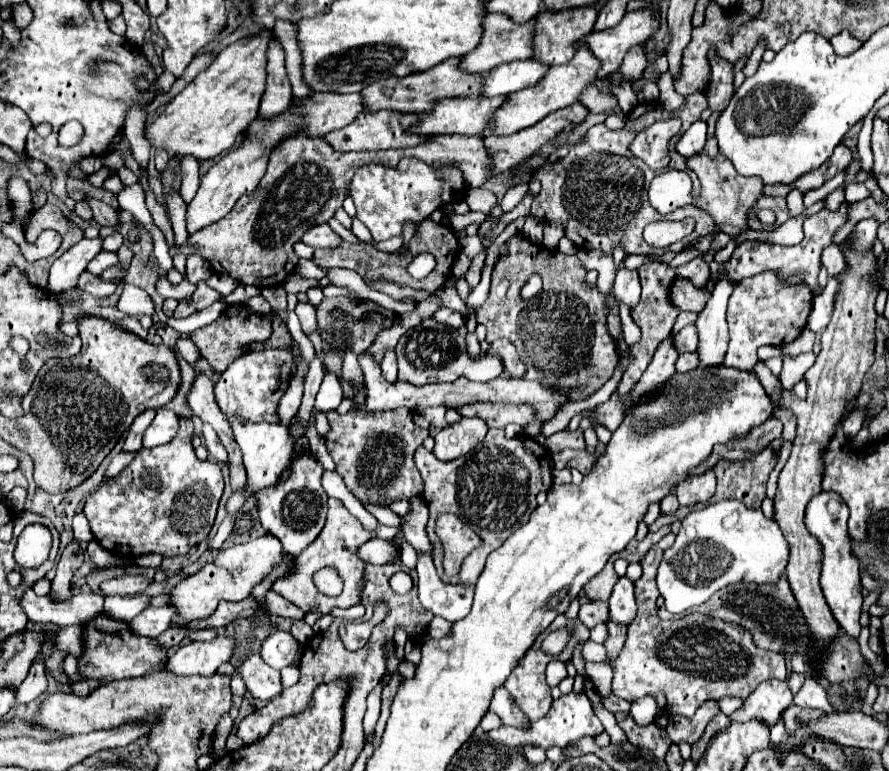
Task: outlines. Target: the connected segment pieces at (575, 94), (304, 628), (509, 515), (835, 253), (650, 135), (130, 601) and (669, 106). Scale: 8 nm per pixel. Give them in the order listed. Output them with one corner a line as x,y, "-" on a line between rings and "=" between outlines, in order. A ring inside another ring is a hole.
588,46
580,48
574,56
574,60
570,60
572,64
566,64
566,66
552,66
550,72
532,88
524,88
524,90
518,90
514,94
510,94
510,100
506,102
506,108
502,108
502,112
496,112
494,114
494,124
498,124
498,132
486,132
486,136
490,134
512,134
512,132
518,132
518,130
524,130
536,122
540,122
542,118
546,118
550,112
556,112
560,108
566,108
574,102
580,100
582,92
588,88
588,86
594,86
600,76
600,60
592,54
592,50
=
302,620
302,622
296,622
296,624
290,628
290,632
292,632
292,636
298,638
302,644
308,644
308,640
314,636
312,626
308,626
304,620
=
488,430
484,444
478,444
470,454
442,462
430,450
418,448
414,454
416,468
424,480
424,500
430,508
428,530
434,530
434,522
440,514
454,514
482,536
484,544
470,552
458,576
450,578
454,584
476,586
478,576
484,570
484,562
492,550
512,536
520,524
526,524
530,514
536,510
536,494
552,486
550,454
534,438
520,436
520,440
506,440
504,430
=
833,244
826,247
822,252
821,262
829,277
835,277
847,269
845,258
839,250
839,247
=
670,118
664,122
656,122
650,128
644,128
634,142
630,144
630,150
634,156
642,158
650,168
662,170
670,162
670,140
680,130
680,118
=
136,594
136,596
108,596
104,600
104,612
114,614
118,620
130,622
134,616
138,616
142,610
150,606
150,596
=
669,72
658,77
657,86
660,90
659,101
667,111
674,112
685,103
685,97
675,91

